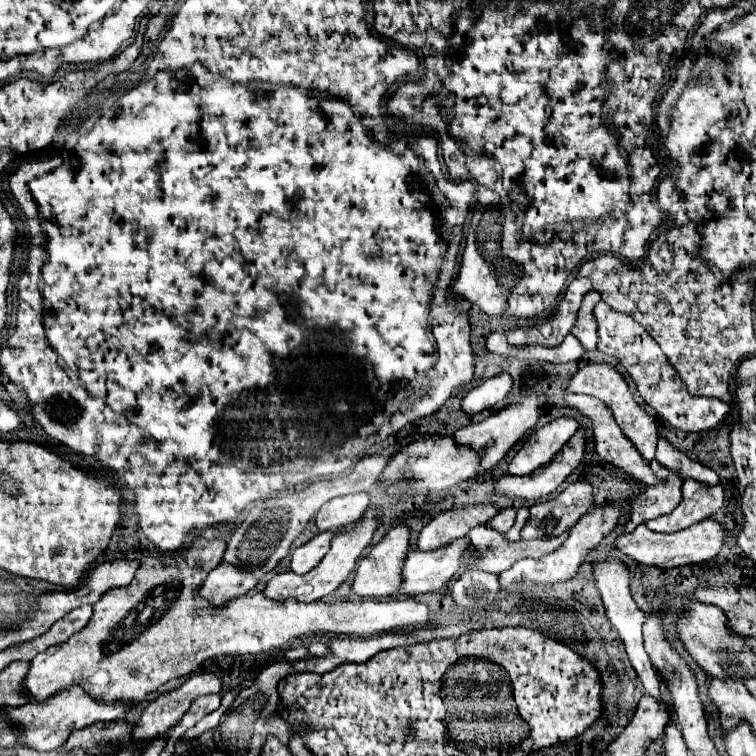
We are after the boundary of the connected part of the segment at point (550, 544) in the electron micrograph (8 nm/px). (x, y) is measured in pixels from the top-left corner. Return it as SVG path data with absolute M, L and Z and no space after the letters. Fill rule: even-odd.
M476 526L472 534L468 534L474 550L474 558L470 566L474 570L484 570L484 572L504 572L512 564L516 564L522 558L540 558L544 554L554 552L566 538L570 530L556 536L556 538L546 538L546 540L520 540L520 542L510 542L496 530L490 530L488 526Z

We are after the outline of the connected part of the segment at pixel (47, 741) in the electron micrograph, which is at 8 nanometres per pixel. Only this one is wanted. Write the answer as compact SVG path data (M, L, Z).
M74 686L70 690L56 692L54 696L46 698L42 702L30 702L20 708L6 708L2 712L2 716L8 716L10 720L16 720L16 724L24 724L24 728L28 728L28 732L24 732L22 744L32 746L36 750L56 750L66 744L68 736L74 730L80 730L94 722L122 720L130 712L130 708L132 708L132 704L124 704L124 702L114 702L112 706L108 706L108 704L92 698L90 694L86 694L84 688Z

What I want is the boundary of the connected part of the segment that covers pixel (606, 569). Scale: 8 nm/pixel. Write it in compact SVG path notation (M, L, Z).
M606 558L602 560L600 564L596 564L596 570L594 570L594 576L596 576L596 586L602 594L602 600L604 600L604 606L606 606L606 614L612 622L612 626L616 628L616 632L620 634L624 646L626 646L626 652L628 652L628 658L634 666L634 670L638 672L638 678L642 680L644 684L644 692L656 700L662 698L662 692L660 692L660 680L648 660L648 654L644 650L644 640L642 640L642 626L644 626L644 620L646 620L646 614L636 606L636 602L632 600L632 594L630 594L630 572L624 568L624 564L616 558Z

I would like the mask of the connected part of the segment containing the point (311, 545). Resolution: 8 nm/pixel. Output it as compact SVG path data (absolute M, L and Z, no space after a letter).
M328 530L328 532L320 532L316 534L308 544L296 548L292 552L292 562L290 562L290 568L292 572L296 574L302 574L302 572L308 572L312 570L314 566L320 564L320 560L326 556L326 552L330 550L330 542L334 538L334 530Z

